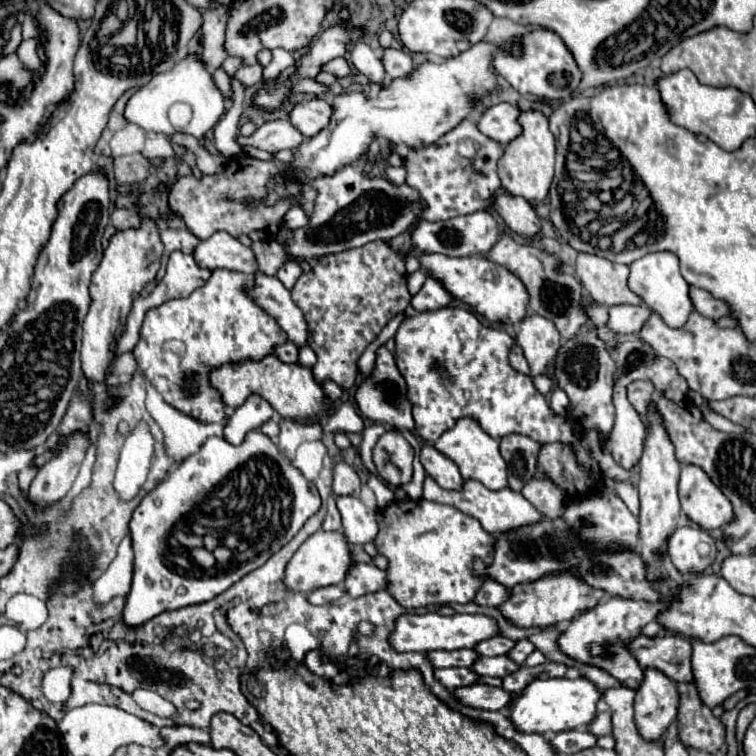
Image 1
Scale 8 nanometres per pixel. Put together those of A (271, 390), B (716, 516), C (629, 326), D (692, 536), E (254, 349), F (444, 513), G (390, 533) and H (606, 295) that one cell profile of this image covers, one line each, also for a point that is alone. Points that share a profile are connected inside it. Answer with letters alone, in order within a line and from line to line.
A
B
C
D
E
F G
H

